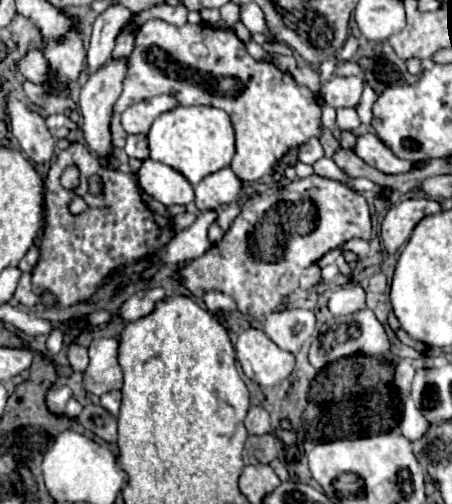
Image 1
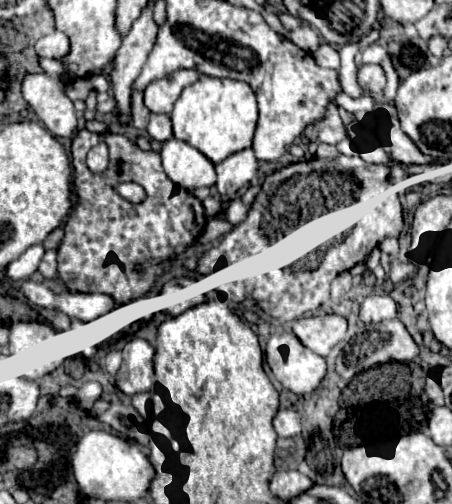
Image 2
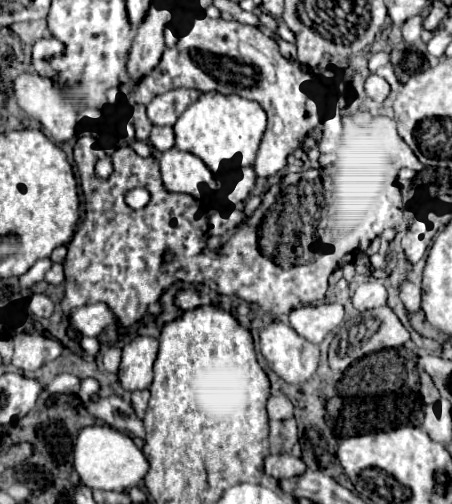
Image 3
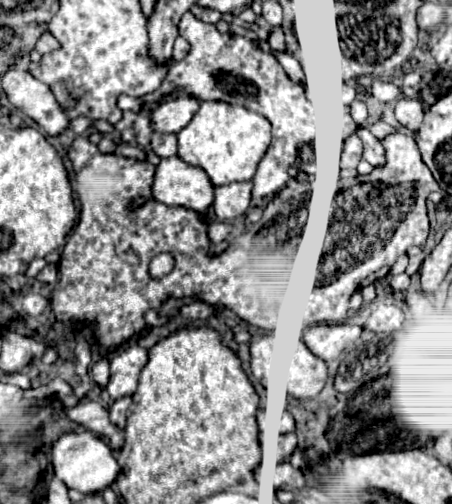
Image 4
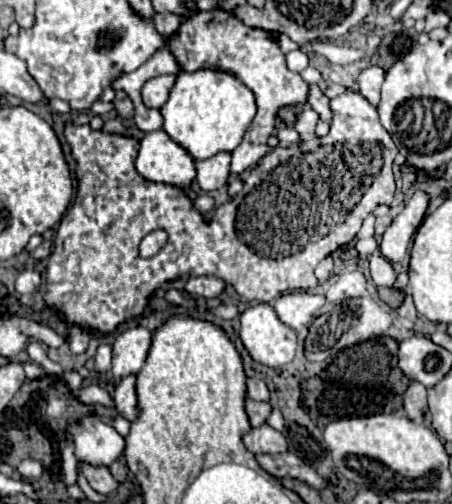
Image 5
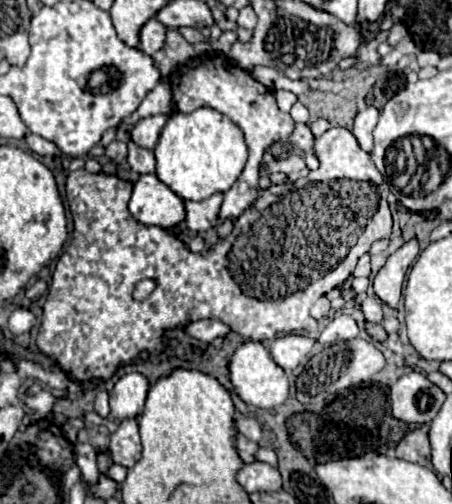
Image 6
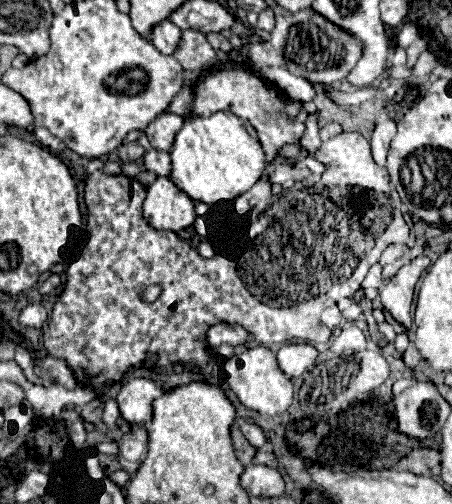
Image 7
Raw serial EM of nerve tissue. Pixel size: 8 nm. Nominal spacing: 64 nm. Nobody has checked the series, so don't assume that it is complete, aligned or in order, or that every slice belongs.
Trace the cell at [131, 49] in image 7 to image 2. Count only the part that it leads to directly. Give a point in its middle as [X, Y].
[86, 10]

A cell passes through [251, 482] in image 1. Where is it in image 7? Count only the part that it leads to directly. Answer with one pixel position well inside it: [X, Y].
[258, 481]

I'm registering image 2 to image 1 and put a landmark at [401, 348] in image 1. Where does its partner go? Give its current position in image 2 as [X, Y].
[435, 355]

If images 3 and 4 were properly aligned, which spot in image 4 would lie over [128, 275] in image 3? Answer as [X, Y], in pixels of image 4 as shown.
[120, 281]

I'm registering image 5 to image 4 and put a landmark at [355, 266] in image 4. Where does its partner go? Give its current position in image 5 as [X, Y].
[321, 232]

